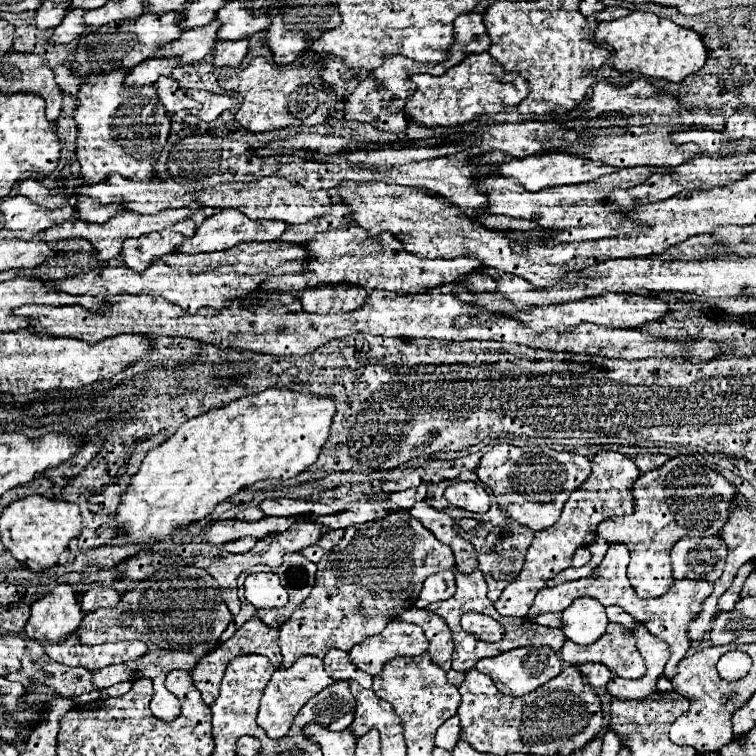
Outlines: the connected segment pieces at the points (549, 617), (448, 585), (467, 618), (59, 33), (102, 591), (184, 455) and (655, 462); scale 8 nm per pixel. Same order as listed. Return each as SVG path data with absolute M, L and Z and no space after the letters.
M543 613L535 619L535 623L545 625L545 627L559 627L561 623L561 613Z
M441 571L441 573L431 575L429 579L425 579L421 595L415 601L415 607L423 609L429 603L449 599L453 593L455 593L455 575L453 575L453 571Z
M476 612L464 613L461 617L461 626L471 635L477 635L486 642L499 642L504 636L502 625L490 616Z
M81 9L75 11L67 11L65 19L53 29L51 35L51 43L71 43L73 39L77 39L83 31L85 31L85 21L83 21L83 13Z
M95 585L87 593L81 595L81 609L85 613L99 609L99 607L115 607L119 603L119 593L107 585Z
M269 387L261 393L241 397L227 403L225 407L211 409L199 417L193 417L185 421L165 443L145 455L141 469L133 475L129 489L121 497L121 505L115 513L115 523L123 533L131 535L131 543L163 539L169 537L175 527L189 525L191 521L207 517L217 503L231 499L237 491L253 485L255 481L291 479L317 461L319 451L329 437L333 417L333 397L295 393L277 387Z
M647 453L647 455L637 455L637 457L633 457L633 461L635 461L635 465L639 467L641 473L651 471L651 469L663 465L667 459L669 459L667 455L649 455L649 453Z

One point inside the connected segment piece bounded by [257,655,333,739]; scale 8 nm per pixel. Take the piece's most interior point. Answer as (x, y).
(289, 689)

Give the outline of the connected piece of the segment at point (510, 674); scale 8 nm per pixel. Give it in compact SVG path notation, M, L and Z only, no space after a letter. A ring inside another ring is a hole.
M525 646L521 649L511 649L507 653L501 653L497 657L489 657L489 659L481 659L475 665L477 671L489 675L495 683L495 687L509 697L521 697L531 693L533 689L541 687L543 683L547 683L549 679L553 679L555 675L561 673L561 659L556 652L551 651L549 646L535 647Z

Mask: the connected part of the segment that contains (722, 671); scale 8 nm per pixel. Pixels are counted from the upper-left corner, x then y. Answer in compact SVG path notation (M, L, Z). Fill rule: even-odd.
M729 651L719 659L716 667L720 677L727 681L737 681L749 673L751 659L741 651Z

